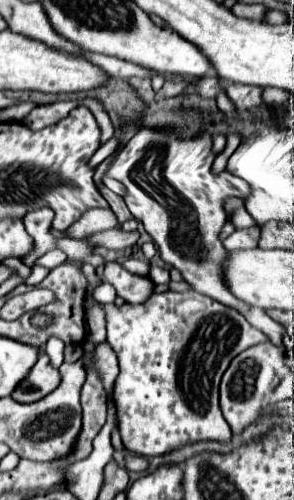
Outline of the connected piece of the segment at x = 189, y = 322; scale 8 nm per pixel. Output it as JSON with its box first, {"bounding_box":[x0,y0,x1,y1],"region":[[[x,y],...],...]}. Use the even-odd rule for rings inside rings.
{"bounding_box":[84,289,268,455],"region":[[[194,289],[186,293],[154,293],[148,301],[138,305],[96,303],[86,299],[84,307],[90,309],[92,305],[98,305],[106,315],[108,343],[120,363],[120,375],[114,387],[114,403],[120,419],[122,443],[128,451],[138,455],[162,455],[194,441],[230,441],[232,431],[230,425],[226,425],[218,405],[220,377],[238,353],[268,339],[260,329],[252,327],[236,309],[200,295]]]}

